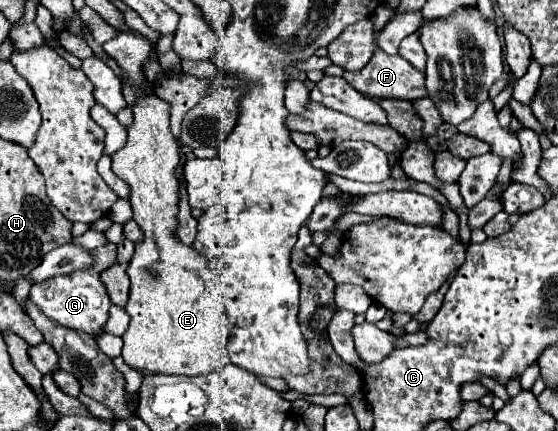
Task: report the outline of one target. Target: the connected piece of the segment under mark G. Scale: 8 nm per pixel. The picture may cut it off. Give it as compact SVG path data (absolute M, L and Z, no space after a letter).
M110 244L110 246L100 248L100 250L92 250L92 254L96 254L96 270L84 270L84 274L54 276L54 278L48 278L44 282L38 282L30 290L30 298L54 322L68 326L72 330L98 334L98 332L102 332L102 326L108 320L108 308L110 308L110 298L106 294L104 284L100 282L100 272L114 264L116 244Z

